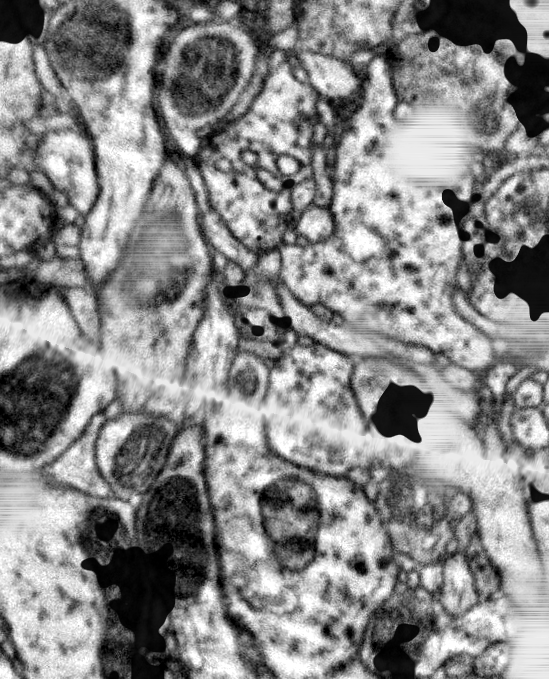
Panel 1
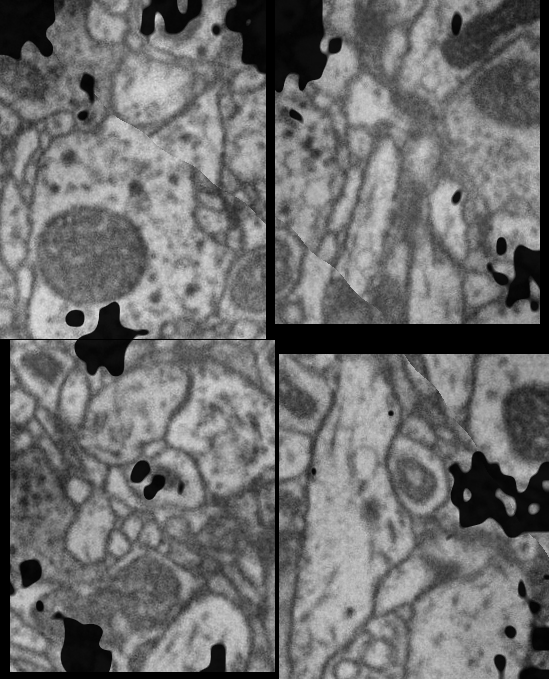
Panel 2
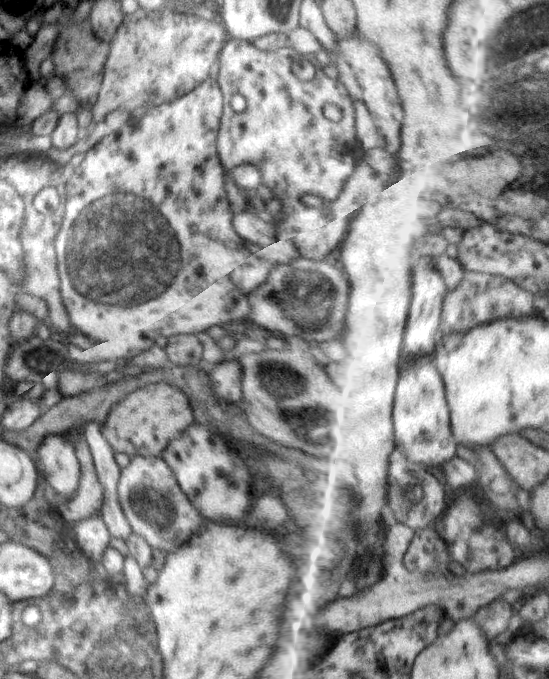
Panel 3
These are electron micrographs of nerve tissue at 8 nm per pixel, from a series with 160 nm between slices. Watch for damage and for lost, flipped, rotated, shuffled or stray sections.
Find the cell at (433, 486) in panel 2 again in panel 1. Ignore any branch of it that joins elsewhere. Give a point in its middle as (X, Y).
(132, 450)

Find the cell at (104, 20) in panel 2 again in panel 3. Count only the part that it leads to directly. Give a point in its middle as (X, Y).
(106, 15)

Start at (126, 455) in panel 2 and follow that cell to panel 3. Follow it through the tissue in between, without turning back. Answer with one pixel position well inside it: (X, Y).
(142, 421)

